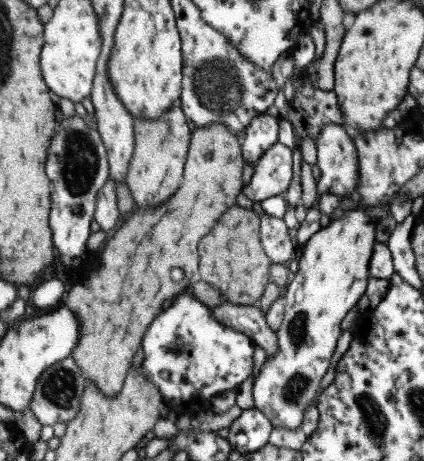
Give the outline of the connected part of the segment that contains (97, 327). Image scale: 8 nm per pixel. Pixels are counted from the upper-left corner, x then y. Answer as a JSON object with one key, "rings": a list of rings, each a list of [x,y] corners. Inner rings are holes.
{"rings":[[[212,123],[207,126],[208,128],[198,128],[194,132],[191,132],[191,142],[189,145],[189,152],[185,162],[183,175],[180,181],[180,186],[176,192],[172,193],[170,200],[166,200],[164,204],[161,204],[158,208],[136,208],[134,214],[120,226],[120,229],[112,236],[109,240],[105,240],[102,247],[102,264],[96,272],[90,274],[87,285],[84,286],[72,286],[69,292],[67,292],[64,298],[63,304],[68,305],[71,311],[77,314],[77,319],[80,321],[80,332],[79,341],[76,342],[76,346],[72,350],[72,356],[81,371],[88,375],[90,381],[96,383],[98,389],[100,389],[106,396],[114,397],[119,393],[119,390],[124,384],[126,375],[129,373],[132,364],[132,358],[134,358],[138,348],[142,344],[142,339],[146,329],[153,320],[163,310],[162,303],[164,300],[175,298],[175,296],[185,289],[185,284],[190,284],[193,280],[197,279],[199,272],[199,258],[198,258],[198,240],[202,238],[207,232],[211,231],[214,223],[220,219],[220,216],[224,212],[230,210],[232,206],[237,205],[236,196],[243,190],[244,184],[242,183],[242,170],[244,170],[245,160],[242,155],[241,139],[234,136],[228,128],[224,128],[225,124]],[[182,268],[184,272],[183,283],[172,280],[172,269]]]}

